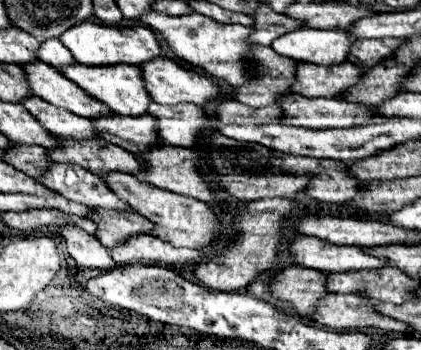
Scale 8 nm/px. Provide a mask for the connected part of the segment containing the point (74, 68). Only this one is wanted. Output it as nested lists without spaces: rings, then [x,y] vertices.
[[[57,38],[43,42],[37,48],[37,58],[47,62],[49,66],[57,68],[63,76],[67,76],[71,82],[75,82],[83,92],[87,92],[95,100],[103,102],[111,112],[121,114],[121,116],[143,116],[143,114],[147,114],[147,106],[151,104],[151,98],[145,90],[145,82],[141,78],[139,66],[85,66],[85,64],[79,64],[73,60],[71,52]]]

